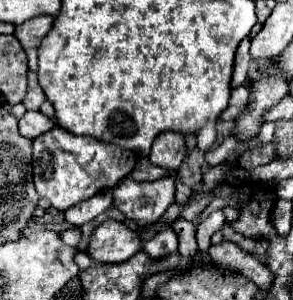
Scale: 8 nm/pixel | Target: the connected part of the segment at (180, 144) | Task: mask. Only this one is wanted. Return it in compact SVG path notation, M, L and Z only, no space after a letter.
M165 131L155 137L149 159L159 167L167 167L169 171L175 171L183 163L185 153L187 153L187 145L183 133Z

